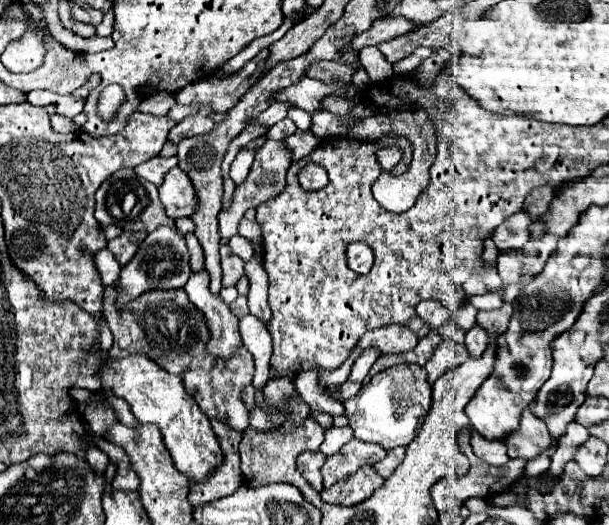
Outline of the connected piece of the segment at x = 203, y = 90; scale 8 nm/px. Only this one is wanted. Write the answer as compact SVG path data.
M262 49L254 59L250 59L240 71L224 79L200 79L198 83L186 85L176 93L176 101L182 105L210 103L216 113L230 109L266 71L266 61L270 57L268 49Z

